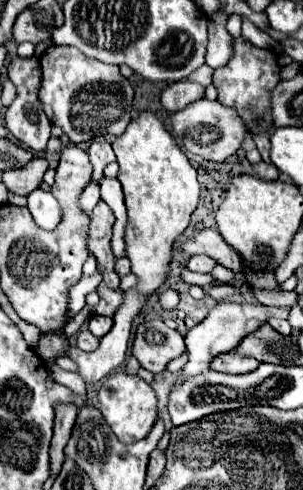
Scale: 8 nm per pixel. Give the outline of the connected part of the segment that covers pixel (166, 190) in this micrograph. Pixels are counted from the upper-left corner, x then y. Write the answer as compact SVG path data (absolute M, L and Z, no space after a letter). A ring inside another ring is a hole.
M151 111L139 113L139 117L127 125L125 133L113 141L113 151L119 163L117 179L123 185L127 205L125 255L131 261L131 273L137 277L137 285L125 291L123 303L113 315L113 327L105 337L101 337L101 345L95 351L85 353L75 345L67 349L67 357L77 361L79 375L89 383L101 381L125 361L133 319L141 313L147 297L155 293L167 279L169 263L173 257L173 243L187 229L189 217L199 201L197 171L173 135Z

